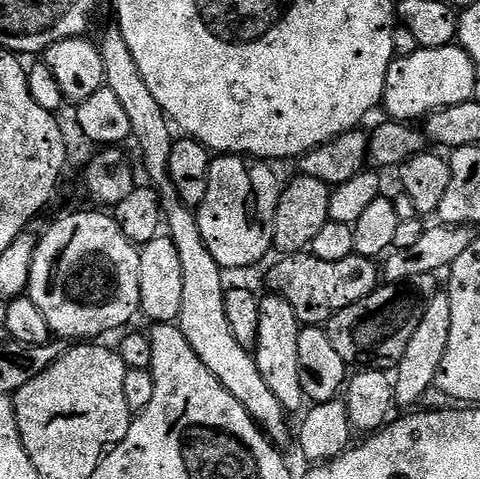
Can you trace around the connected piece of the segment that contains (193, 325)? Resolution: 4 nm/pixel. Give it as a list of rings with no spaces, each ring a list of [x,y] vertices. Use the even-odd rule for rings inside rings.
[[[111,28],[106,30],[104,38],[99,38],[98,41],[102,55],[102,67],[104,68],[104,83],[110,91],[114,91],[114,95],[118,95],[122,108],[126,110],[126,116],[130,118],[131,140],[136,141],[137,147],[140,148],[140,157],[144,160],[144,169],[148,172],[149,179],[153,181],[149,182],[157,190],[162,191],[160,193],[160,204],[162,206],[162,221],[166,226],[166,236],[172,240],[174,247],[178,247],[178,259],[182,262],[182,307],[178,318],[182,335],[186,335],[186,343],[190,343],[190,347],[194,347],[194,355],[198,355],[198,359],[202,359],[202,363],[206,363],[206,367],[220,380],[222,387],[226,387],[226,391],[230,391],[230,395],[234,395],[234,399],[238,399],[238,403],[242,403],[246,407],[246,411],[259,425],[264,436],[273,445],[284,447],[288,441],[290,414],[288,410],[282,407],[282,403],[278,403],[278,395],[274,395],[274,391],[270,391],[270,387],[266,387],[266,379],[262,379],[262,375],[258,371],[255,356],[246,347],[241,347],[238,344],[238,339],[234,339],[234,331],[230,331],[230,323],[226,320],[225,274],[214,259],[214,255],[210,255],[210,251],[202,239],[202,231],[196,222],[196,213],[176,196],[176,189],[168,180],[168,164],[170,163],[170,151],[174,140],[173,126],[170,124],[168,116],[162,111],[158,99],[154,99],[154,95],[150,95],[150,87],[146,87],[146,79],[142,79],[142,71],[138,71],[138,63],[134,63],[134,55],[130,55],[130,47],[126,47],[126,39],[120,34],[119,28]]]

